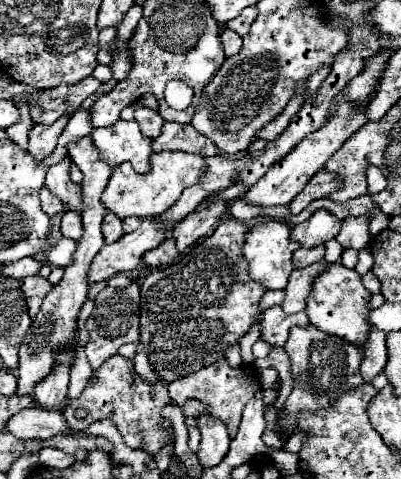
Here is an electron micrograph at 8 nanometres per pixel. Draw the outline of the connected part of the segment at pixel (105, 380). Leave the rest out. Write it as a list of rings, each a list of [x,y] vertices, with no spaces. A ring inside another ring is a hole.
[[[114,355],[108,361],[104,361],[104,365],[94,371],[94,381],[96,383],[88,383],[84,387],[84,391],[78,399],[66,403],[62,415],[68,423],[68,427],[72,431],[84,431],[94,421],[108,419],[118,427],[118,431],[122,435],[122,441],[128,447],[144,449],[144,451],[148,451],[148,455],[154,457],[162,449],[162,445],[168,441],[166,433],[160,427],[160,421],[162,421],[160,409],[170,401],[168,391],[166,391],[168,387],[164,385],[164,381],[158,379],[156,385],[148,385],[140,375],[136,375],[132,365],[120,355]],[[78,407],[84,407],[88,411],[86,419],[76,419],[74,413],[76,413]]]

